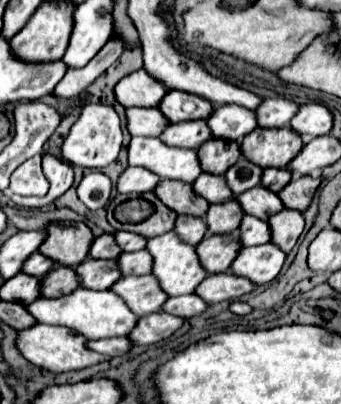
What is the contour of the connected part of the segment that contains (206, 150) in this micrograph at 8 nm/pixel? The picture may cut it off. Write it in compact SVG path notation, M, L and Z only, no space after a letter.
M210 139L198 149L200 167L204 173L224 175L240 157L240 147L234 141Z

